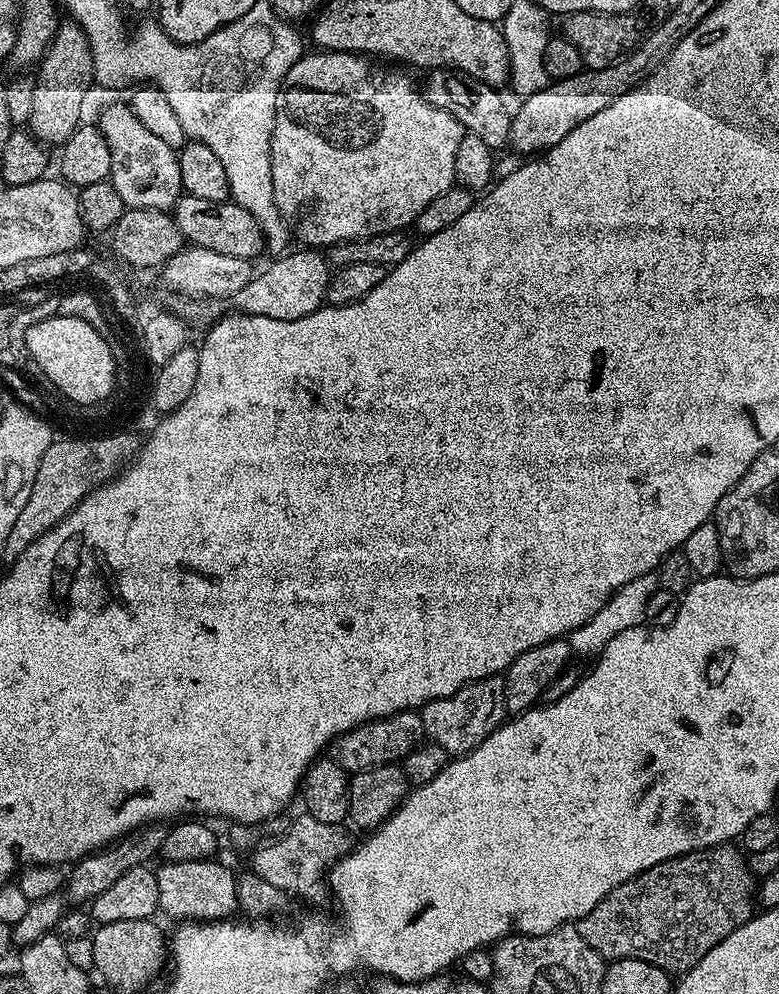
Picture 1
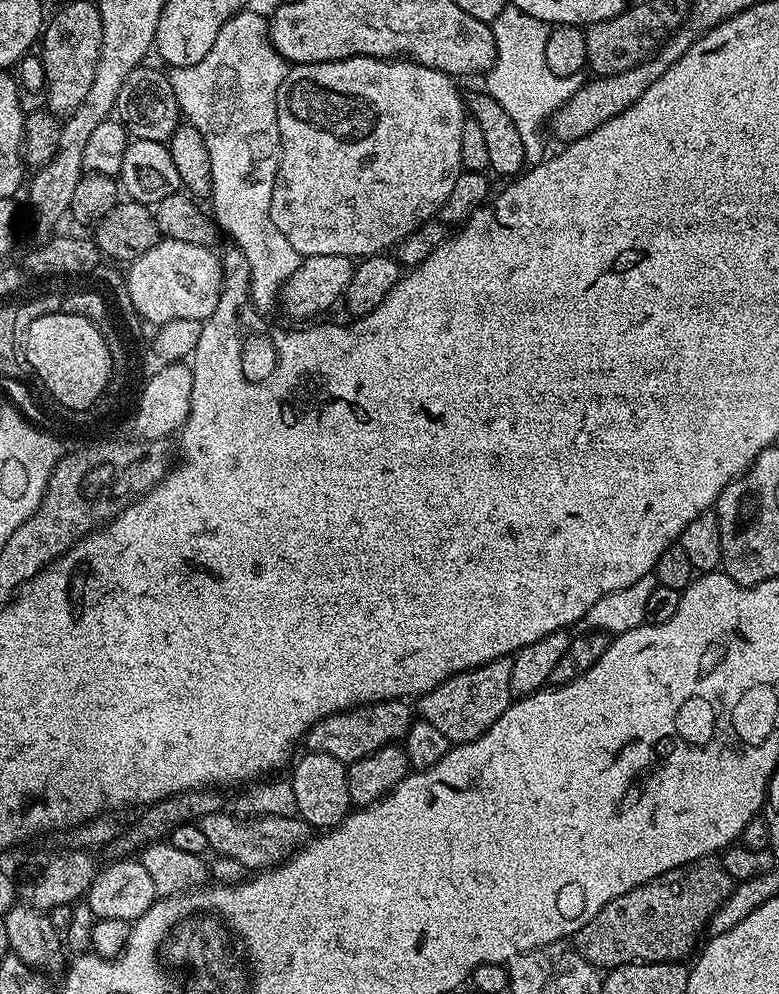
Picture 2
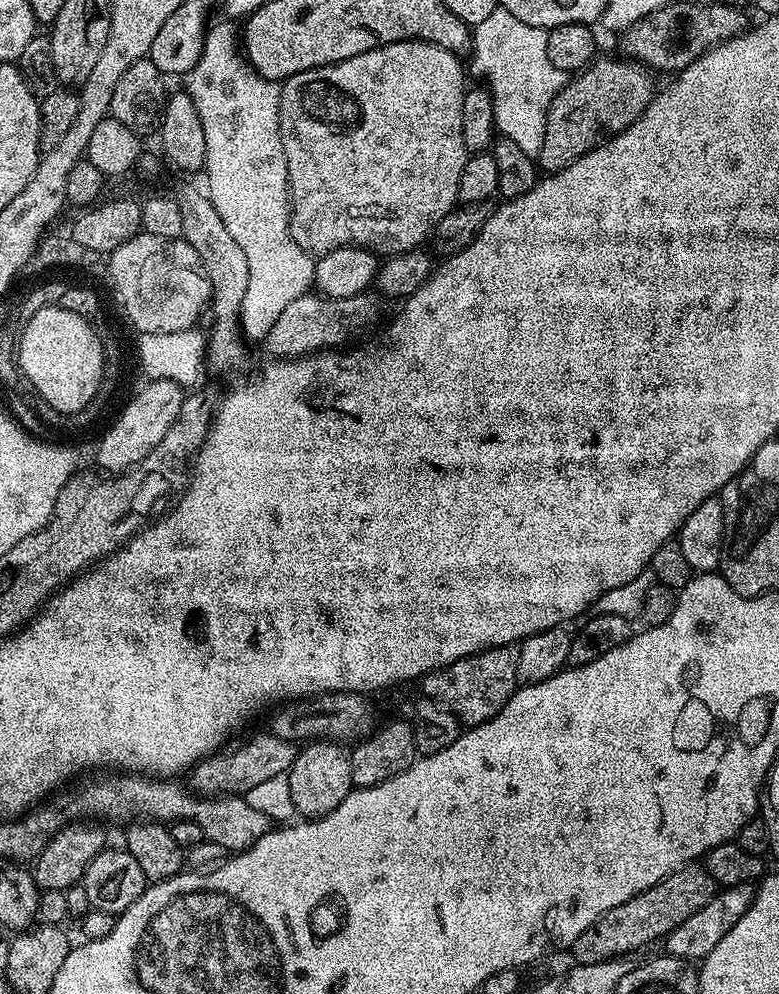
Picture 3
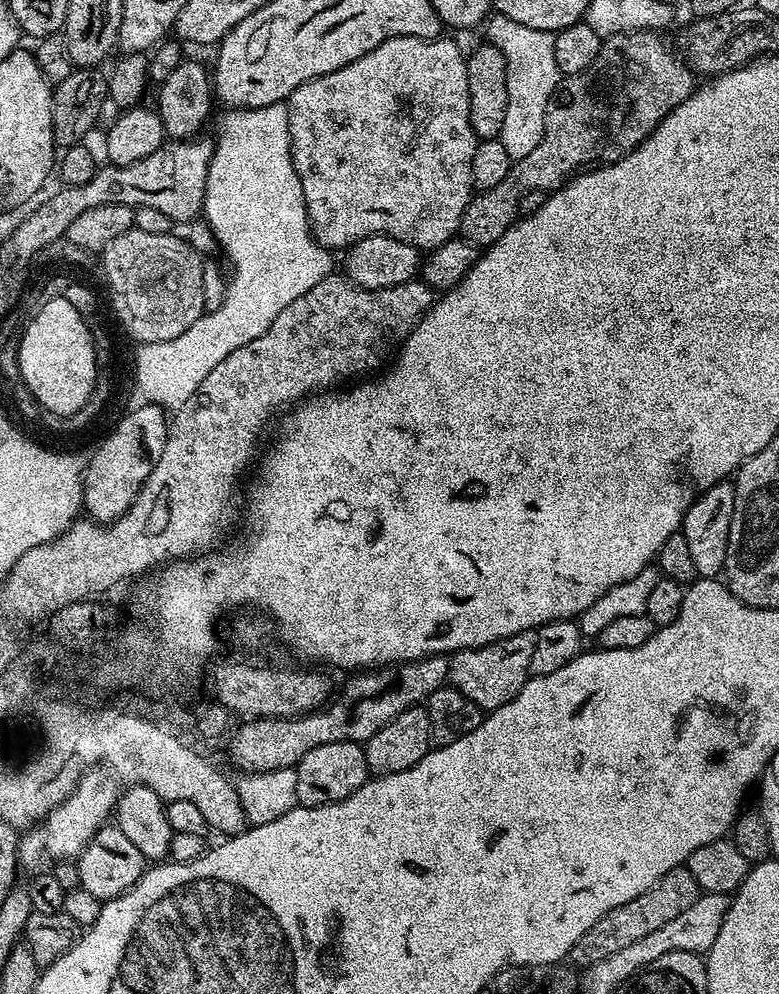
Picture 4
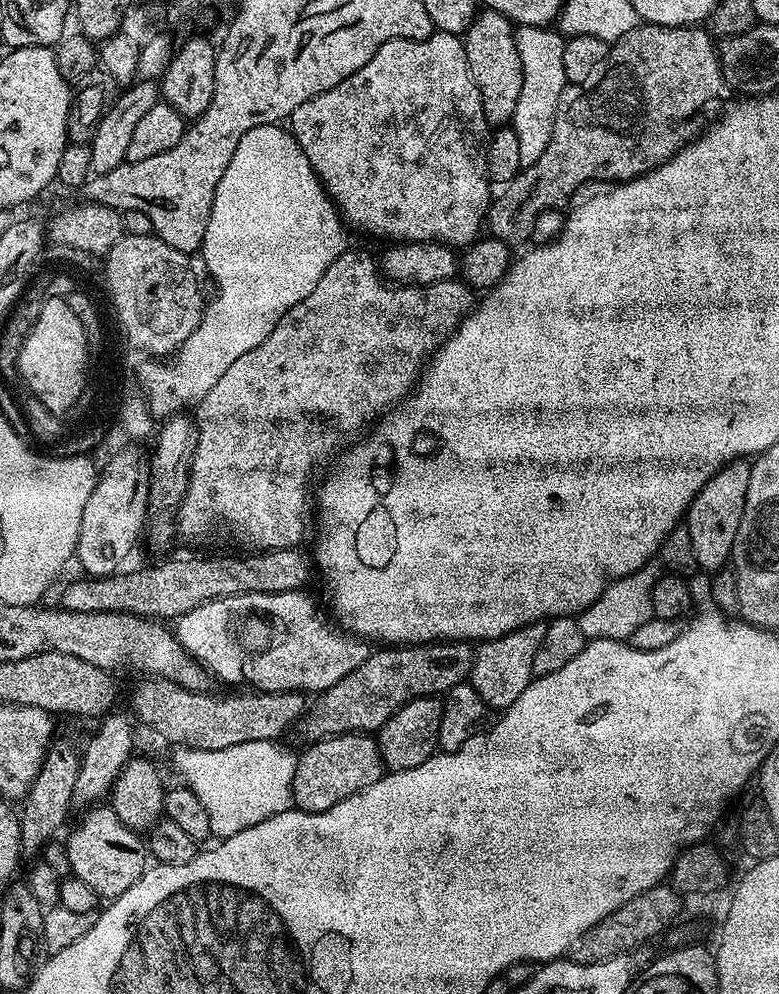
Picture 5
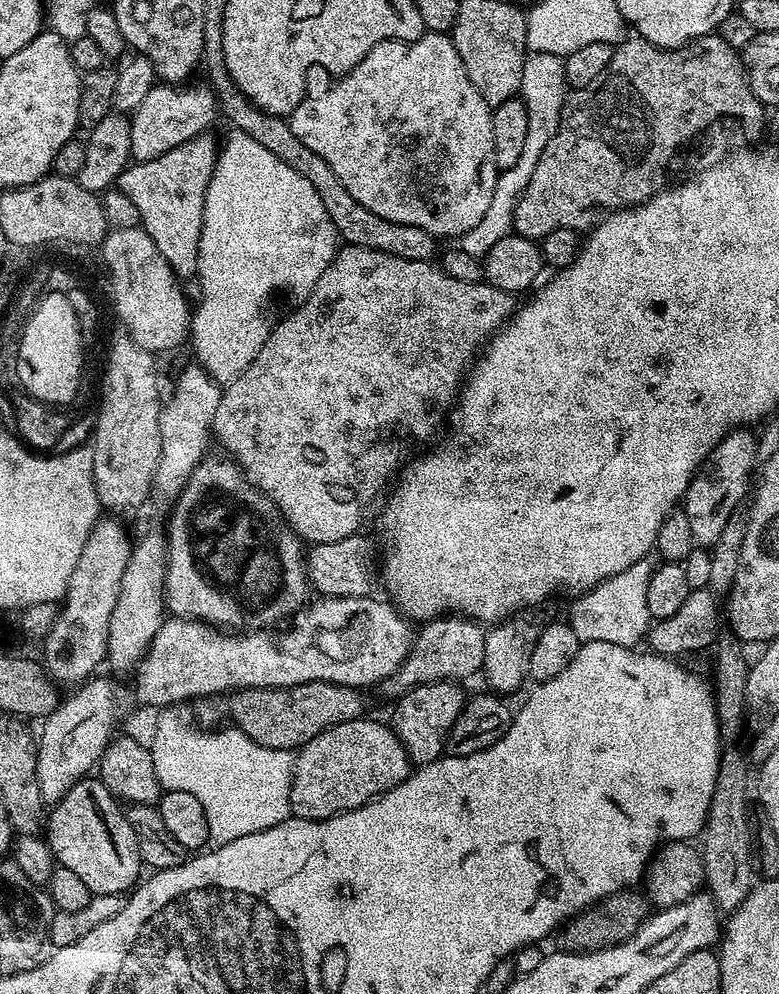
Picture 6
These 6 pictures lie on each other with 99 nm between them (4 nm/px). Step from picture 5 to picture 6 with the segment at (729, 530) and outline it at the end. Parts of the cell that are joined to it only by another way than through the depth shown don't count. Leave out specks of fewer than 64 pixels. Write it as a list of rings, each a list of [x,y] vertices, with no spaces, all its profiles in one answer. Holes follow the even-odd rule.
[[[733,430],[727,436],[723,436],[718,446],[710,450],[710,454],[696,472],[696,477],[684,491],[682,510],[686,518],[690,518],[690,527],[697,545],[716,544],[722,530],[726,530],[726,522],[730,522],[730,518],[737,515],[739,508],[736,507],[743,502],[744,495],[746,495],[745,500],[749,495],[750,485],[757,471],[758,440],[755,435],[752,437],[748,432],[751,431]],[[752,471],[754,471],[753,476]]]

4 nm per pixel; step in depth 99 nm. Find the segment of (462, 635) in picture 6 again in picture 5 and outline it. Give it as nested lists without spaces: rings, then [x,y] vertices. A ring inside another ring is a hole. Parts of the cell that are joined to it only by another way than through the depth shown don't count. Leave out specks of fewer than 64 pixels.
[[[438,640],[431,644],[405,644],[403,646],[384,646],[381,652],[373,651],[358,666],[358,670],[350,670],[342,682],[334,682],[325,692],[319,693],[316,700],[307,705],[306,711],[298,721],[300,736],[304,742],[325,740],[331,736],[341,736],[347,732],[362,732],[365,734],[379,733],[380,728],[406,702],[423,696],[443,697],[454,686],[465,683],[472,670],[474,648],[471,643],[462,640]]]

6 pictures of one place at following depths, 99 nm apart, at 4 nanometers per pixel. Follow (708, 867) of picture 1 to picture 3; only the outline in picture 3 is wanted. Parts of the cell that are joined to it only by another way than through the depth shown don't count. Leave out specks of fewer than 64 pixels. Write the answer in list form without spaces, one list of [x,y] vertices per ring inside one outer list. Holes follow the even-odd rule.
[[[696,862],[686,864],[671,872],[666,878],[662,878],[662,882],[650,886],[650,890],[642,890],[642,894],[630,898],[630,902],[622,902],[622,906],[614,906],[614,910],[606,910],[602,914],[602,918],[598,918],[598,922],[594,922],[589,928],[582,930],[582,934],[578,934],[578,938],[571,946],[570,955],[573,956],[573,961],[576,964],[593,964],[632,954],[628,952],[636,952],[639,948],[654,943],[655,940],[656,943],[663,941],[664,937],[669,936],[674,930],[674,926],[686,922],[686,918],[690,918],[690,914],[694,914],[694,910],[702,910],[702,906],[706,906],[706,902],[710,902],[710,898],[717,890],[718,885],[712,879],[712,875],[708,873],[707,868]]]

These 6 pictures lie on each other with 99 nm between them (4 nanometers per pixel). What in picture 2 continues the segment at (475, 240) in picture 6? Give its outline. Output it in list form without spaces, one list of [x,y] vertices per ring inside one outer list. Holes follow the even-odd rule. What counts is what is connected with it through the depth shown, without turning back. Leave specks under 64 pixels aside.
[[[509,6],[502,10],[502,14],[498,14],[491,26],[496,61],[486,73],[487,94],[494,98],[494,102],[498,102],[498,106],[502,106],[502,110],[506,110],[518,134],[522,134],[525,165],[541,164],[546,159],[543,136],[546,125],[557,109],[579,90],[581,77],[559,76],[550,71],[550,66],[546,66],[546,38],[550,28],[538,18],[530,18],[530,14]]]

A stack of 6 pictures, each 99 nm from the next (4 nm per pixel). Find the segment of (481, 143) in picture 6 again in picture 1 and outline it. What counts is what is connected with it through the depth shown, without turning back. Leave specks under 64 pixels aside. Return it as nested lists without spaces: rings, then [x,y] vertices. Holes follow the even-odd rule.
[[[324,52],[311,56],[305,54],[290,69],[280,87],[274,118],[274,134],[272,135],[272,185],[274,186],[274,202],[280,215],[284,217],[291,235],[301,240],[304,246],[331,246],[347,240],[365,240],[368,236],[383,232],[398,232],[415,225],[417,218],[444,192],[451,190],[456,184],[454,174],[454,157],[458,154],[458,146],[466,135],[464,127],[446,110],[438,110],[426,102],[423,95],[412,85],[412,80],[404,72],[391,72],[388,68],[379,68],[379,63],[360,54],[347,52]]]

